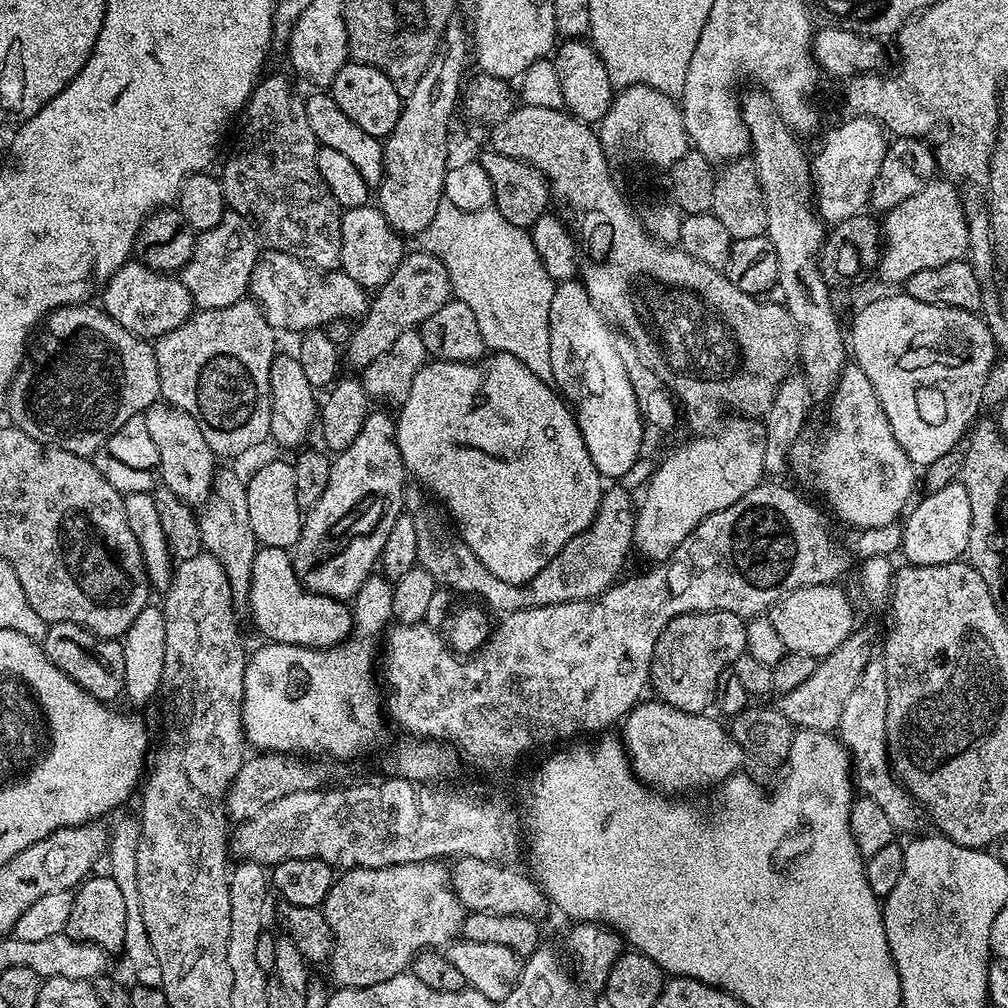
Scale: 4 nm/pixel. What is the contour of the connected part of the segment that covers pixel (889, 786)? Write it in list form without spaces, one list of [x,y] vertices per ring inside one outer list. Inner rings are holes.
[[[869,659],[864,673],[858,678],[858,686],[850,693],[838,729],[838,739],[852,758],[854,784],[863,795],[868,796],[878,806],[886,818],[896,827],[897,833],[915,833],[920,824],[922,809],[907,788],[896,779],[892,761],[888,759],[888,735],[886,734],[886,670],[883,659]]]

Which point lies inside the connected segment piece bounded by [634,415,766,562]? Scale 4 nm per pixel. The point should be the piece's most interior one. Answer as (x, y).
(712, 472)

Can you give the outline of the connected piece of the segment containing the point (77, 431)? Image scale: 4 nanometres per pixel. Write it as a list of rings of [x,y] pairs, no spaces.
[[[91,303],[68,304],[65,308],[55,308],[53,312],[44,317],[38,331],[31,337],[24,354],[24,361],[21,362],[16,377],[12,379],[6,397],[8,412],[12,415],[11,423],[15,427],[21,428],[26,434],[30,434],[30,438],[34,438],[39,444],[61,448],[70,454],[78,454],[89,458],[95,457],[98,446],[102,446],[102,442],[106,442],[106,438],[110,438],[110,434],[114,434],[114,430],[118,430],[118,426],[130,422],[130,418],[147,412],[149,406],[160,400],[160,379],[158,378],[155,347],[144,337],[130,334],[130,330],[118,326],[118,322],[114,322],[114,318],[110,318],[104,313],[103,307],[92,307]]]

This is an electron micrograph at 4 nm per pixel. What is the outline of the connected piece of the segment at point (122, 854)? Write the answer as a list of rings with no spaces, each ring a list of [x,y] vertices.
[[[121,806],[111,813],[110,839],[108,841],[108,851],[106,853],[106,864],[110,869],[110,875],[114,882],[118,882],[118,890],[122,890],[122,898],[126,902],[126,938],[124,939],[123,955],[128,955],[128,964],[132,967],[132,980],[142,986],[162,985],[162,966],[158,966],[158,954],[154,954],[154,946],[150,946],[150,938],[146,934],[146,926],[142,922],[142,906],[140,905],[140,895],[138,894],[138,882],[136,881],[136,845],[140,843],[140,822],[135,815],[128,813],[127,807]]]

